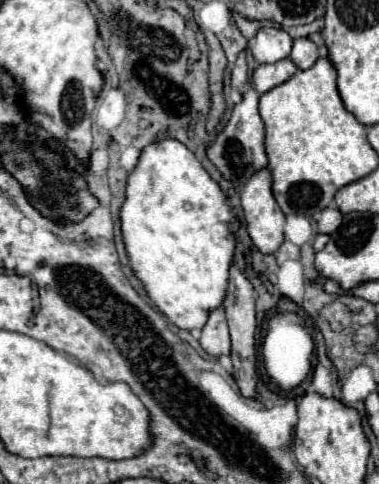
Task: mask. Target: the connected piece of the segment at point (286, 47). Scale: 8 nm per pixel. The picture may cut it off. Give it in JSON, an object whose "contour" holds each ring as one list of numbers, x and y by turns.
{"contour":[[260,28,252,42,252,54,258,62,278,62,288,58,292,50,292,38,282,28]]}

